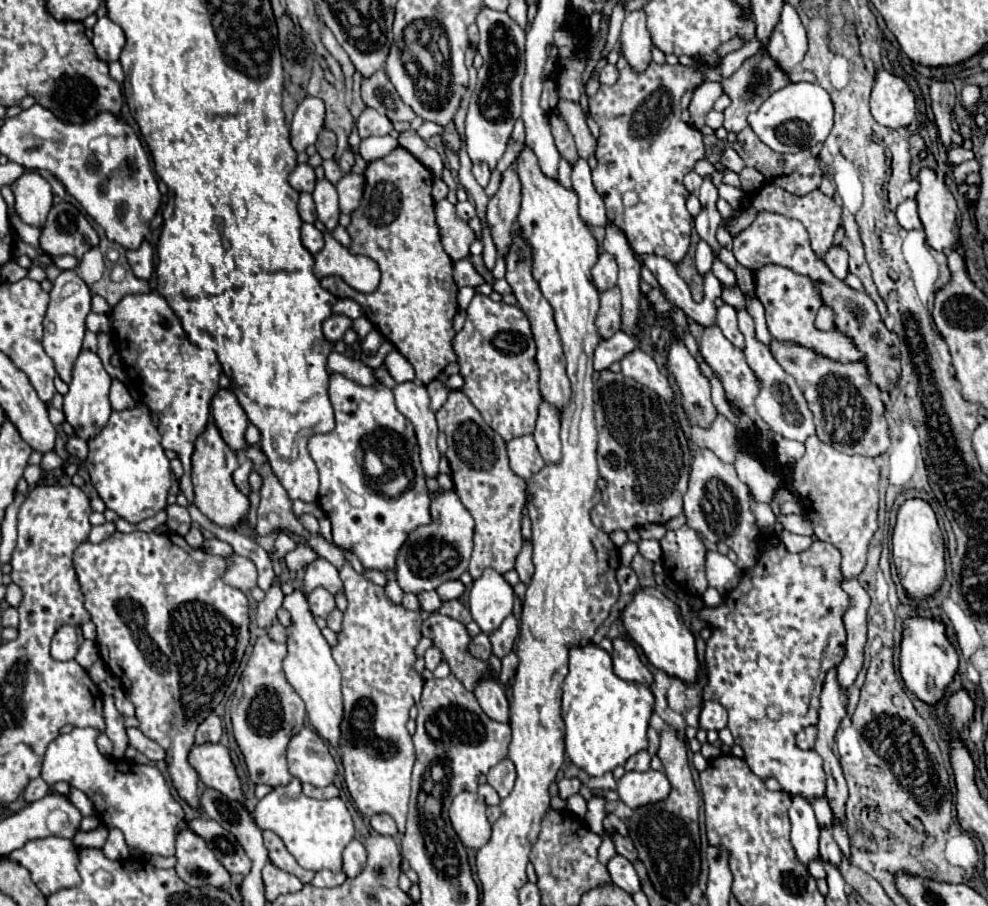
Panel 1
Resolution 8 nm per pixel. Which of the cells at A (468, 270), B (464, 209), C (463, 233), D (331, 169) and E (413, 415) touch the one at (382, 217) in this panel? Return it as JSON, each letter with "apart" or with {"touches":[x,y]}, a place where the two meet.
{"A":{"touches":[453,277]},"B":"apart","C":{"touches":[439,235]},"D":"apart","E":{"touches":[418,384]}}

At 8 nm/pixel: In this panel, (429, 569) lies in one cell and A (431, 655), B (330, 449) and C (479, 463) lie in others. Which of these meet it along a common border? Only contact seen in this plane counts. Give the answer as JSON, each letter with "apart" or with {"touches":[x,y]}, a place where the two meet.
{"A":"apart","B":{"touches":[415,527]},"C":{"touches":[474,524]}}

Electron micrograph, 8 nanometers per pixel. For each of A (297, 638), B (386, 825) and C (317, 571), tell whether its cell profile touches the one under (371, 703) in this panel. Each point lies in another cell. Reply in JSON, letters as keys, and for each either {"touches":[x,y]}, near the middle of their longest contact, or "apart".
{"A":{"touches":[340,693]},"B":{"touches":[389,816]},"C":{"touches":[341,581]}}

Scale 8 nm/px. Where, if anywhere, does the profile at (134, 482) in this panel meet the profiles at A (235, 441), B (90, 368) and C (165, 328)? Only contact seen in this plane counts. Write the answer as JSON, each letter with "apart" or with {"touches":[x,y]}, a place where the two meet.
{"A":"apart","B":{"touches":[102,428]},"C":{"touches":[160,438]}}

